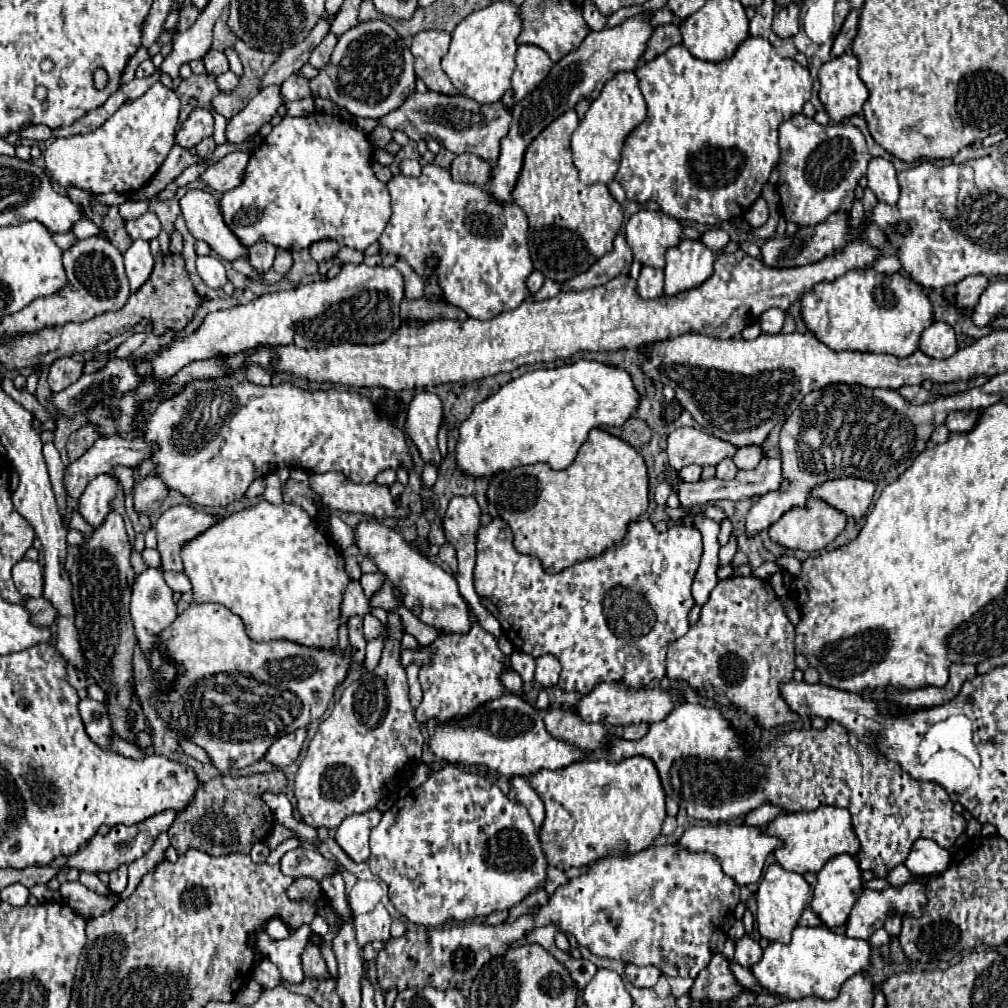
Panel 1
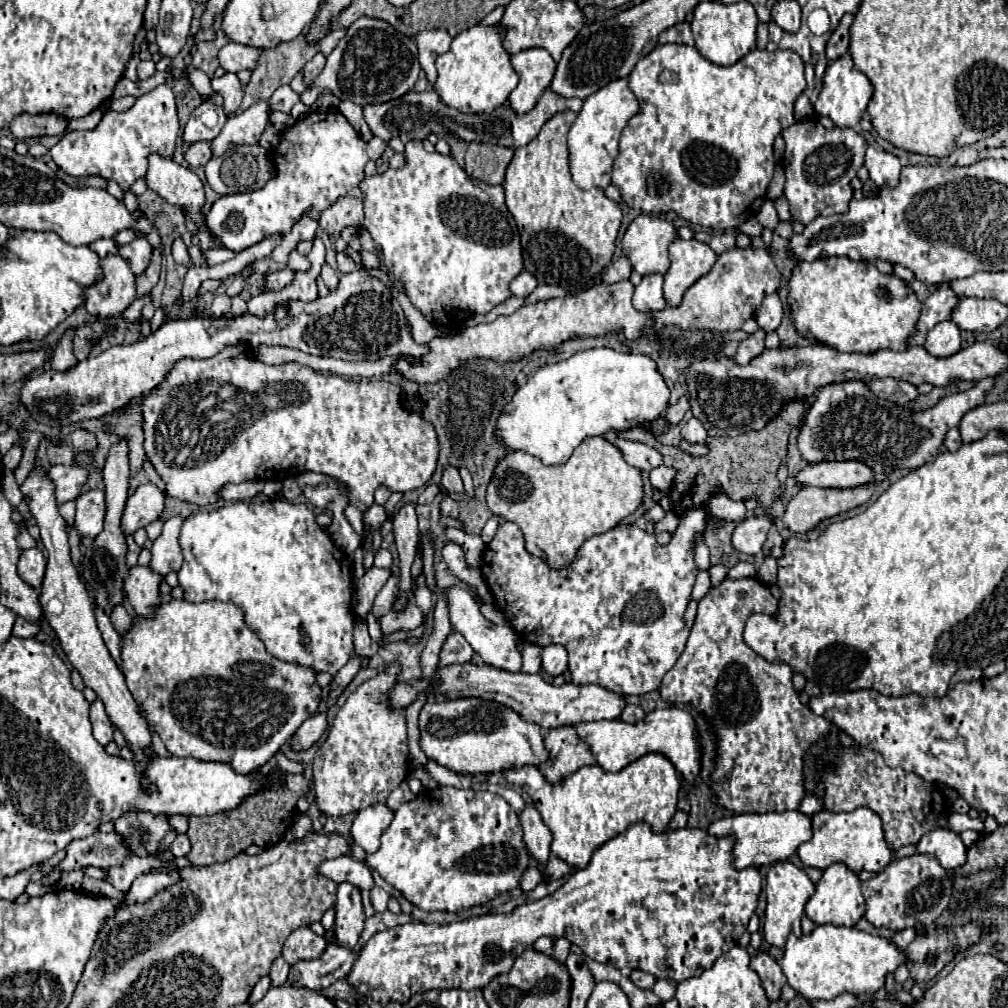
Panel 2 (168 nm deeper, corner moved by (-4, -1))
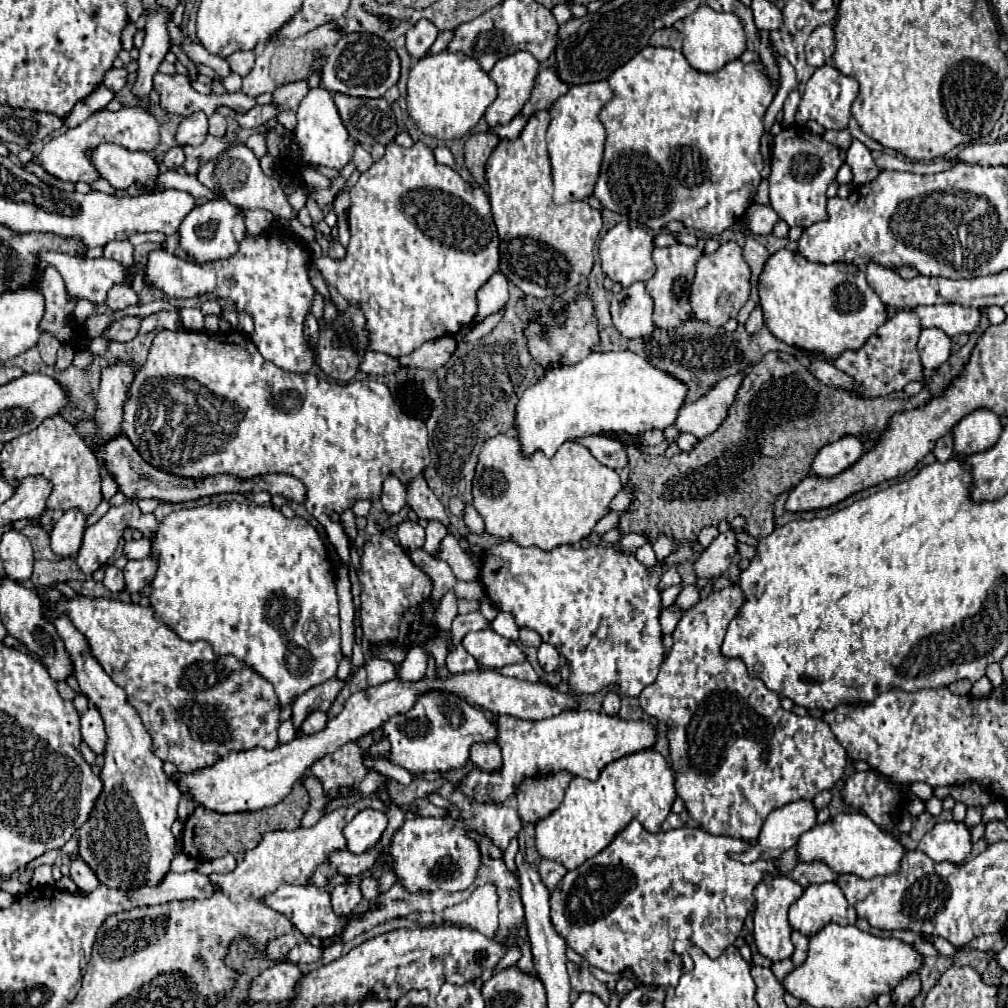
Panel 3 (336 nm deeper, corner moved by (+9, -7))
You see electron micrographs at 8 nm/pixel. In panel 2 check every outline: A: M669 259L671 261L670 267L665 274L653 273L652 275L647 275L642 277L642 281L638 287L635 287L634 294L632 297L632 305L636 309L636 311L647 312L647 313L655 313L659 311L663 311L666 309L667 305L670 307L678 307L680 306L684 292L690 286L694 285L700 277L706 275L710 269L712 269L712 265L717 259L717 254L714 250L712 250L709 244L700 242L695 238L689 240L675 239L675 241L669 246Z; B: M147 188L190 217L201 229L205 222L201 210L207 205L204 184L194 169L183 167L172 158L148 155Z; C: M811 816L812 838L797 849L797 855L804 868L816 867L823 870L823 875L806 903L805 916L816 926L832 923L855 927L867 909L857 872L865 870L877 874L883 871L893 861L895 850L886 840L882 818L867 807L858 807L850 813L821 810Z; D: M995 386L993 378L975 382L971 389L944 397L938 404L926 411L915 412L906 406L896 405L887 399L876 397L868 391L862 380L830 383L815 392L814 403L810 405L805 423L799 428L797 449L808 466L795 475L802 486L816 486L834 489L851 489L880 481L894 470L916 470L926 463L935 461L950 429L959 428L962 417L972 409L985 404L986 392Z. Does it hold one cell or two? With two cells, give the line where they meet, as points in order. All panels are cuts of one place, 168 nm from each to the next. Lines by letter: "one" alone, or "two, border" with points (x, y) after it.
A: two, border (663, 274), (662, 293), (667, 304)
B: one
C: two, border (822, 869), (834, 862), (841, 862), (856, 872)
D: two, border (808, 464), (823, 459), (841, 460), (858, 458), (871, 470), (876, 480)

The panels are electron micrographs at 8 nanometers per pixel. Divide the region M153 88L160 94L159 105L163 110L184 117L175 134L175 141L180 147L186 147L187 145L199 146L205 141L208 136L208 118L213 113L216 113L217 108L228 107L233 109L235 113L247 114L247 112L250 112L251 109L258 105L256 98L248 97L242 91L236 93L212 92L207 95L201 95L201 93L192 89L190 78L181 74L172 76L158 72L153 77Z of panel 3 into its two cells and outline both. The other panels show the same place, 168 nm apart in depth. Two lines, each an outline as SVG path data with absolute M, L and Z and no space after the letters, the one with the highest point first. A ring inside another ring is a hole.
M158 72L153 77L153 88L160 94L159 105L163 110L184 118L197 111L203 111L209 118L219 107L228 107L235 113L247 114L258 105L256 98L248 97L242 91L201 95L192 89L190 78L181 74L172 76Z
M197 111L183 118L175 134L180 147L199 146L208 136L208 117L203 111Z

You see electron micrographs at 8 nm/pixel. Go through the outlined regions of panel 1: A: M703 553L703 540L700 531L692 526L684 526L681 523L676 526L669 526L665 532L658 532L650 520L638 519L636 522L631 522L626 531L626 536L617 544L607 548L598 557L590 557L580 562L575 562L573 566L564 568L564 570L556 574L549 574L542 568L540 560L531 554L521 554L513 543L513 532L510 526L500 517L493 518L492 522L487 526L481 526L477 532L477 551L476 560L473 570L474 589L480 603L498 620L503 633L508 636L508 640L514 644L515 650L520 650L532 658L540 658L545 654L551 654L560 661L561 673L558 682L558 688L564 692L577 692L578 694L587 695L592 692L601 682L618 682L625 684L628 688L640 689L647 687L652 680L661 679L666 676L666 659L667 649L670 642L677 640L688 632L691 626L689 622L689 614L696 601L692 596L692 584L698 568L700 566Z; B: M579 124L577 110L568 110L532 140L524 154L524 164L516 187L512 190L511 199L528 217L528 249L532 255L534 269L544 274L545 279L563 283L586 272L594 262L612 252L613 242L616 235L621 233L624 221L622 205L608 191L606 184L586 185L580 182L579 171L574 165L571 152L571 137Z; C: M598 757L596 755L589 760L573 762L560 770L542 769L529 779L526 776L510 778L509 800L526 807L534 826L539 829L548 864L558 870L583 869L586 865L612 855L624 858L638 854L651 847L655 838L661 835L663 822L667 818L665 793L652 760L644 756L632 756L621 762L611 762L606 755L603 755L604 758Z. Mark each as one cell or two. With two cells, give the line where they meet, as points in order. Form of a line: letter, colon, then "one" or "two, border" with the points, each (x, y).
A: one
B: one
C: two, border (529, 778), (531, 788), (544, 806), (544, 816), (539, 829)

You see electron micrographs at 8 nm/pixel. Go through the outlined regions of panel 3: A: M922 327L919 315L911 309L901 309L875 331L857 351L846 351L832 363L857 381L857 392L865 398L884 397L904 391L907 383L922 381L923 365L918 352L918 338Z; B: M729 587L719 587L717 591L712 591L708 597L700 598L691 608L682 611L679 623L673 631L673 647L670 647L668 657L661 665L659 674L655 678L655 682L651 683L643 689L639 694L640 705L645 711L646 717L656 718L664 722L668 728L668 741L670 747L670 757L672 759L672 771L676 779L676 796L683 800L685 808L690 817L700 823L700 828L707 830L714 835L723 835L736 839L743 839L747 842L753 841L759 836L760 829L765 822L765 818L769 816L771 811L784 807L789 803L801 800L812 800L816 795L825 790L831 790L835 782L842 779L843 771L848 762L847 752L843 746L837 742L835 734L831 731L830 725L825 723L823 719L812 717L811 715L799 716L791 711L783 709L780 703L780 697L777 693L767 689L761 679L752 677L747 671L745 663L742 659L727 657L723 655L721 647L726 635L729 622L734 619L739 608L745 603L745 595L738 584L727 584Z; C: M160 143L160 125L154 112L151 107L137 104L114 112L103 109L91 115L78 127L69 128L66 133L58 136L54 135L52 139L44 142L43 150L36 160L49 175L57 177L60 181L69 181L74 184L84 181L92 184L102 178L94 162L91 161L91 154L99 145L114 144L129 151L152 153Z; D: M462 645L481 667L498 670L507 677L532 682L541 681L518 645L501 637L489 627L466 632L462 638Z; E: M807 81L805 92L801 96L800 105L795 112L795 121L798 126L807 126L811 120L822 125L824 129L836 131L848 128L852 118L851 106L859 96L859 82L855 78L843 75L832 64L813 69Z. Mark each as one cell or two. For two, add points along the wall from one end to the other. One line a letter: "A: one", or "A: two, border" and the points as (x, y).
A: one
B: one
C: one
D: two, border (525, 660), (506, 664), (497, 669)
E: one

